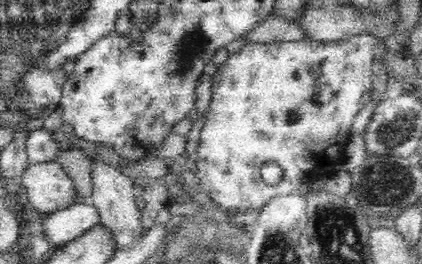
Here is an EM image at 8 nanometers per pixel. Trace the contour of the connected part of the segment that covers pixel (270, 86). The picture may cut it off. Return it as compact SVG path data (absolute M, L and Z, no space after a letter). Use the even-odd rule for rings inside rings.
M358 37L330 42L252 42L219 64L219 70L211 79L211 104L195 156L200 191L209 194L225 213L232 209L238 209L239 213L250 208L260 210L266 201L275 197L302 194L309 183L330 177L334 167L342 168L347 164L344 149L351 137L352 124L372 95L372 49L378 41L372 37ZM290 109L301 111L301 118L295 124L286 122ZM270 163L283 171L276 185L266 183L260 172L264 164Z

